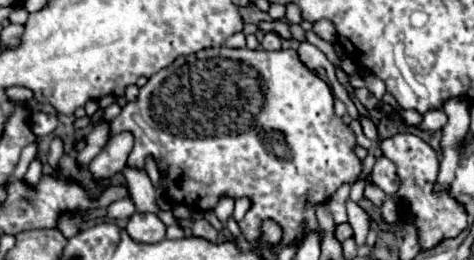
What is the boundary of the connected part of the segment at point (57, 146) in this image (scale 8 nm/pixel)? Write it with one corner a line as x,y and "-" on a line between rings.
54,137
52,145
50,145
50,157
48,157
48,163
50,163
54,169
58,169
58,159
60,159
62,153
64,153
64,143
62,143
60,137

